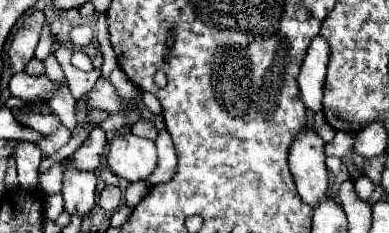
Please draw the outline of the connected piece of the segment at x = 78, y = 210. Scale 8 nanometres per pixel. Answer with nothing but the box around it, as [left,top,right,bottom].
[64,167,96,217]

